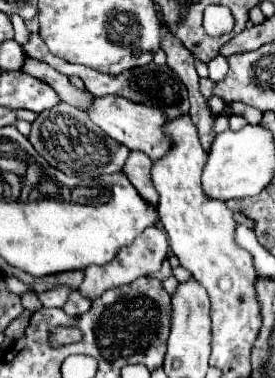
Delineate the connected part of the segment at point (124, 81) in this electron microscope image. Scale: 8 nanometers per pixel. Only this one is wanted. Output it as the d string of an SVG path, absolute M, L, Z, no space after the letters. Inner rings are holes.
M31 33L29 37L29 43L23 45L23 51L25 55L29 57L35 57L35 59L41 59L41 61L47 61L51 67L55 67L57 71L65 73L65 75L77 75L85 81L85 87L89 93L93 95L121 95L133 103L143 103L143 105L151 105L151 107L159 107L167 119L175 119L183 113L189 111L189 99L187 99L187 89L183 87L181 79L167 67L167 65L155 65L155 63L147 63L143 67L135 67L131 71L123 71L121 75L107 75L107 73L99 73L95 69L89 69L89 67L83 67L83 65L71 65L55 55L51 55L51 51L47 51L47 45L43 43L41 35L39 33Z

